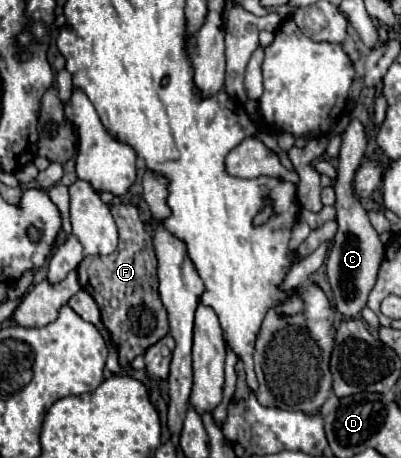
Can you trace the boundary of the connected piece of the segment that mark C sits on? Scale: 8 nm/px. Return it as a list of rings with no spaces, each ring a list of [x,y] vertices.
[[[351,119],[343,133],[343,145],[339,153],[339,165],[337,165],[337,201],[335,201],[335,211],[337,211],[337,233],[333,237],[333,245],[327,255],[327,277],[329,285],[333,289],[335,297],[335,307],[341,315],[345,317],[359,317],[361,309],[367,305],[367,295],[371,293],[379,265],[383,261],[383,243],[377,235],[377,231],[371,227],[367,219],[367,211],[361,207],[357,197],[353,195],[353,173],[361,165],[365,153],[365,129],[357,119]]]

